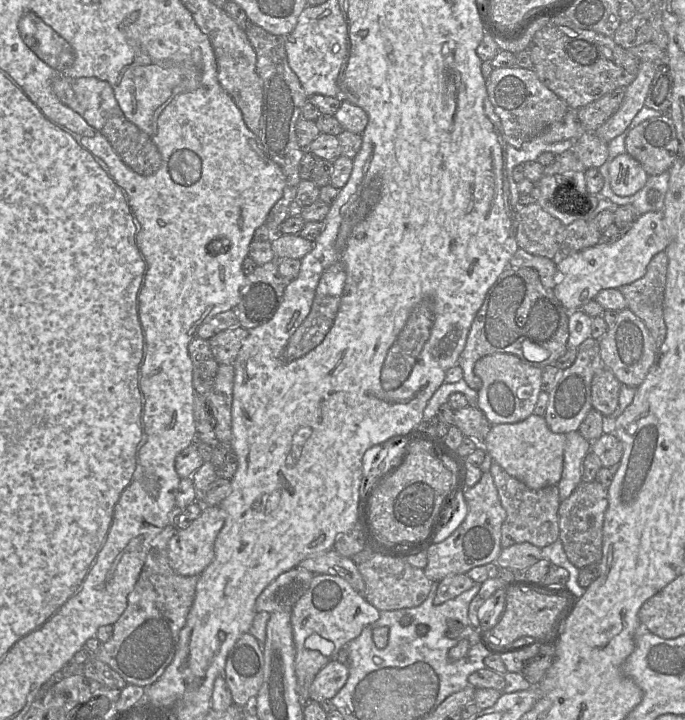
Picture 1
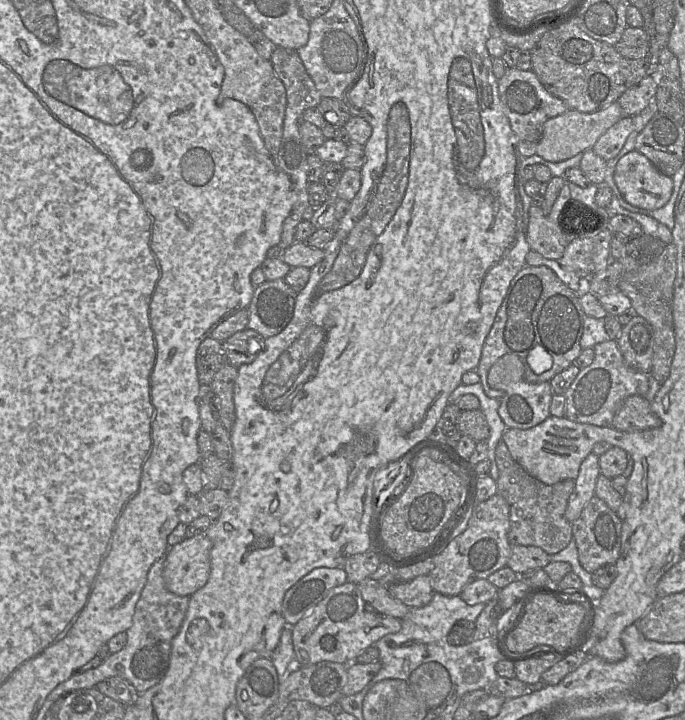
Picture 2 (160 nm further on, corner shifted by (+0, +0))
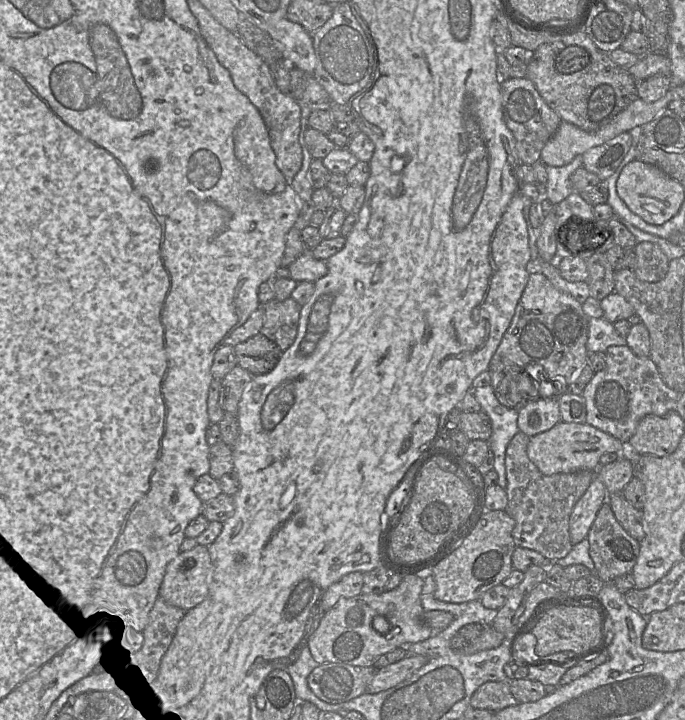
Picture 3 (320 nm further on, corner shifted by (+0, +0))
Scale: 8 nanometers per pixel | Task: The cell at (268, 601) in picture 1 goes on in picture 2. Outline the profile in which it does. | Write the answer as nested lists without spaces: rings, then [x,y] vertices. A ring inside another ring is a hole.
[[[319,567],[310,571],[284,595],[282,615],[292,627],[335,587],[348,582],[342,568]]]

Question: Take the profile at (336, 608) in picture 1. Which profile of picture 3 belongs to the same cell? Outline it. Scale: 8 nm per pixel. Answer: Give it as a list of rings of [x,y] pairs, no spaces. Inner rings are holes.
[[[417,575],[402,578],[398,587],[380,594],[364,594],[352,598],[340,598],[323,614],[317,628],[307,639],[307,647],[319,664],[347,664],[355,667],[370,667],[383,654],[409,644],[422,642],[434,631],[422,622],[425,612],[421,605],[424,580]],[[375,616],[385,617],[390,630],[386,634],[376,632],[372,626]]]

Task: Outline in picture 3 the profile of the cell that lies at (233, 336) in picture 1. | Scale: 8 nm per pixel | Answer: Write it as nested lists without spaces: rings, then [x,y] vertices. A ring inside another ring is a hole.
[[[261,333],[234,345],[237,365],[251,375],[270,372],[279,362],[283,351]]]

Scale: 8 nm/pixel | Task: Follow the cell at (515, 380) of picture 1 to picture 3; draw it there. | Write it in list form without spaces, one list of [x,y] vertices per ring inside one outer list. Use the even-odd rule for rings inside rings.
[[[539,398],[518,411],[517,425],[520,432],[532,437],[551,429],[561,420],[558,401]]]

